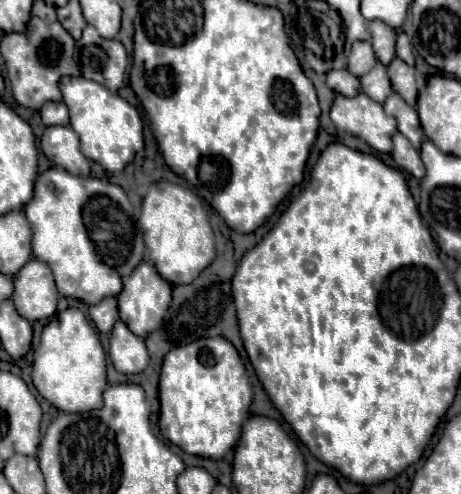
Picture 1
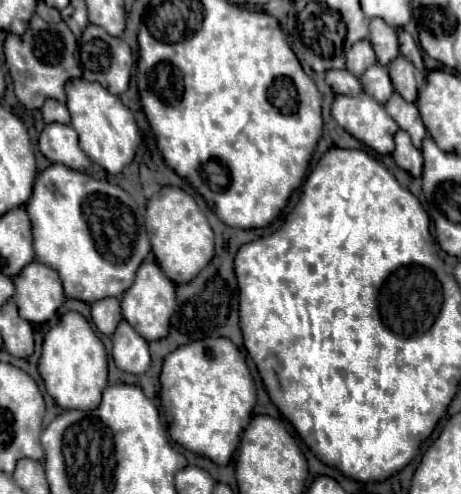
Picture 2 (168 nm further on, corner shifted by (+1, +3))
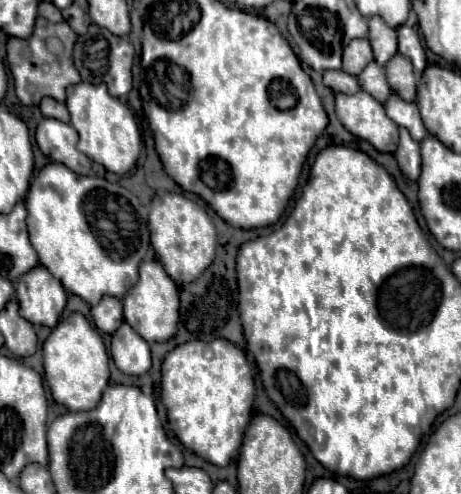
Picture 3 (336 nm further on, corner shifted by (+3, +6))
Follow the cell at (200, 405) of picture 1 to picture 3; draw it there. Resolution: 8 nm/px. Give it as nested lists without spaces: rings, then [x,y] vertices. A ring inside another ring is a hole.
[[[215,338],[211,342],[191,340],[173,348],[161,366],[161,402],[167,408],[169,430],[179,438],[179,442],[193,450],[203,460],[215,466],[227,466],[237,454],[243,432],[251,420],[251,408],[255,398],[255,384],[245,352],[225,338]]]

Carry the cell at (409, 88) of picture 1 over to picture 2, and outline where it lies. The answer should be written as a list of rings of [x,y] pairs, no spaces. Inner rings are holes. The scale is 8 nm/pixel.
[[[397,57],[389,63],[389,77],[393,81],[395,91],[405,99],[405,101],[415,101],[417,99],[417,83],[415,83],[415,67],[409,59]]]

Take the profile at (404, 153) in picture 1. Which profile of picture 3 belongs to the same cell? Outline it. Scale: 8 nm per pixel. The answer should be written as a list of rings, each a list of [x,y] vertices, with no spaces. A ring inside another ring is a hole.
[[[405,128],[399,130],[399,146],[397,146],[395,158],[397,158],[397,164],[399,164],[401,172],[407,178],[411,178],[411,180],[417,180],[419,178],[419,172],[421,172],[419,142],[415,142]]]

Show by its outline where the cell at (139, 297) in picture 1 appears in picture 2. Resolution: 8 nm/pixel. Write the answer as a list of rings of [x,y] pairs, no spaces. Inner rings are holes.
[[[143,263],[137,271],[135,283],[125,291],[121,297],[121,309],[123,309],[123,319],[141,333],[147,341],[159,341],[169,335],[169,319],[175,311],[175,285],[161,273],[157,263]]]

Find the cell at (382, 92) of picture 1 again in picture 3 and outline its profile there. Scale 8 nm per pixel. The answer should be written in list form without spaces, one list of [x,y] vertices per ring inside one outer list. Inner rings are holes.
[[[369,62],[367,68],[357,76],[359,78],[359,86],[363,90],[367,90],[375,100],[379,100],[381,104],[389,98],[391,88],[387,86],[387,78],[385,78],[385,68],[379,66],[377,62]]]

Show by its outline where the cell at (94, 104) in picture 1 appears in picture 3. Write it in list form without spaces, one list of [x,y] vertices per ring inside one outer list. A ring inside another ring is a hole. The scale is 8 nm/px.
[[[79,82],[67,88],[67,108],[71,126],[79,132],[79,150],[93,162],[115,174],[129,173],[135,167],[142,147],[141,135],[133,111],[109,96],[105,86]]]

